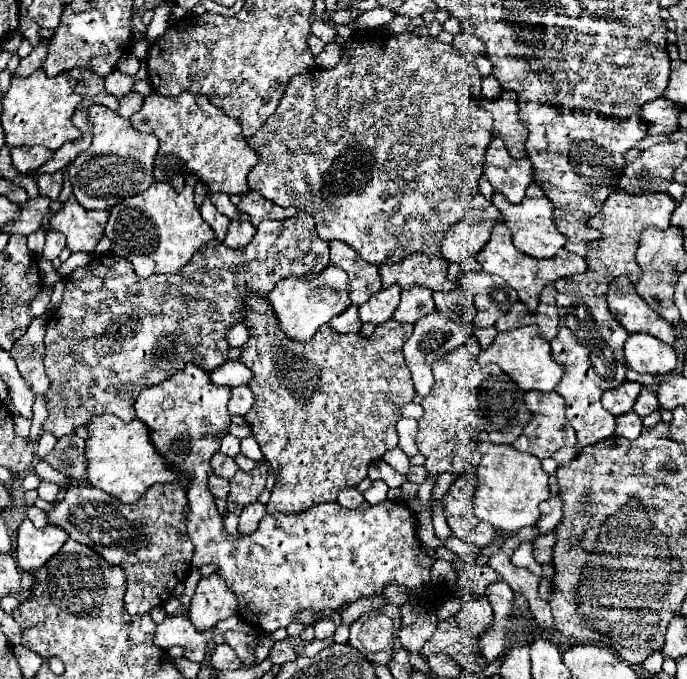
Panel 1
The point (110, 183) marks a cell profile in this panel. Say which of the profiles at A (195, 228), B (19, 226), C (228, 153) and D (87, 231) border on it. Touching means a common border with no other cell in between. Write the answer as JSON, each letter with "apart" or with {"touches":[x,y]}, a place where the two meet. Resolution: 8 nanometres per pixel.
{"A":{"touches":[133,195]},"B":"apart","C":{"touches":[157,140]},"D":{"touches":[87,207]}}

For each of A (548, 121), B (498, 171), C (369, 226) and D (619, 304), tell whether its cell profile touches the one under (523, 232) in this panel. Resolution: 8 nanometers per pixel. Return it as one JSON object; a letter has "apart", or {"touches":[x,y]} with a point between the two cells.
{"A":{"touches":[554,220]},"B":{"touches":[507,199]},"C":{"touches":[496,209]},"D":"apart"}

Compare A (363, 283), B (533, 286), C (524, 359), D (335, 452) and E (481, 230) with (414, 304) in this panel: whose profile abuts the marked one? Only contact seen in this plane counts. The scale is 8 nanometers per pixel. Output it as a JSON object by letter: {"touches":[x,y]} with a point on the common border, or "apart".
{"A":"apart","B":"apart","C":"apart","D":{"touches":[402,322]},"E":"apart"}

